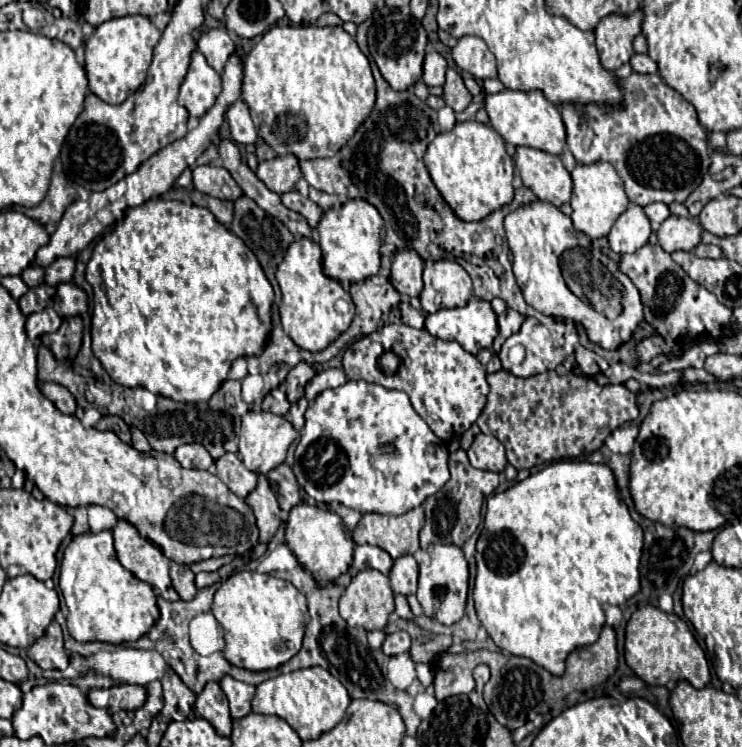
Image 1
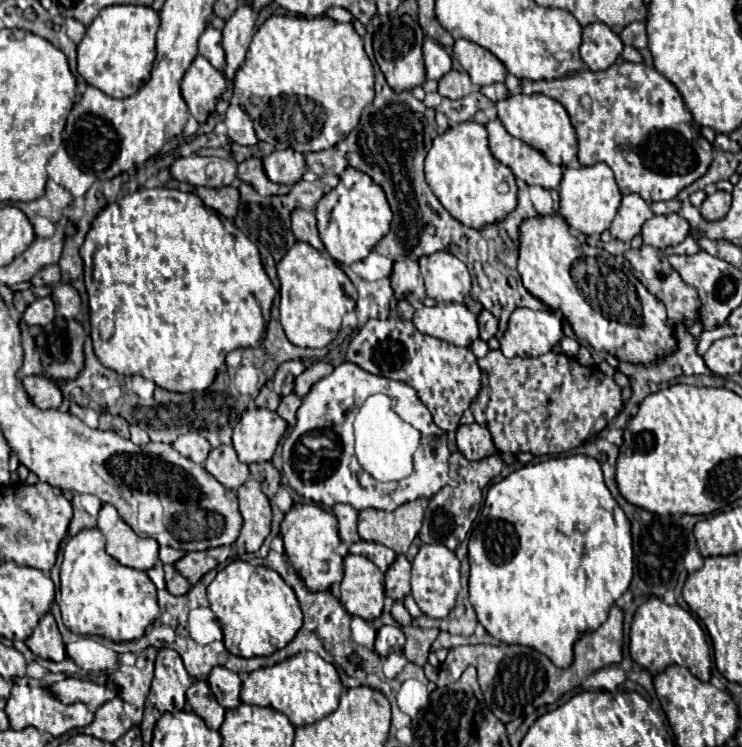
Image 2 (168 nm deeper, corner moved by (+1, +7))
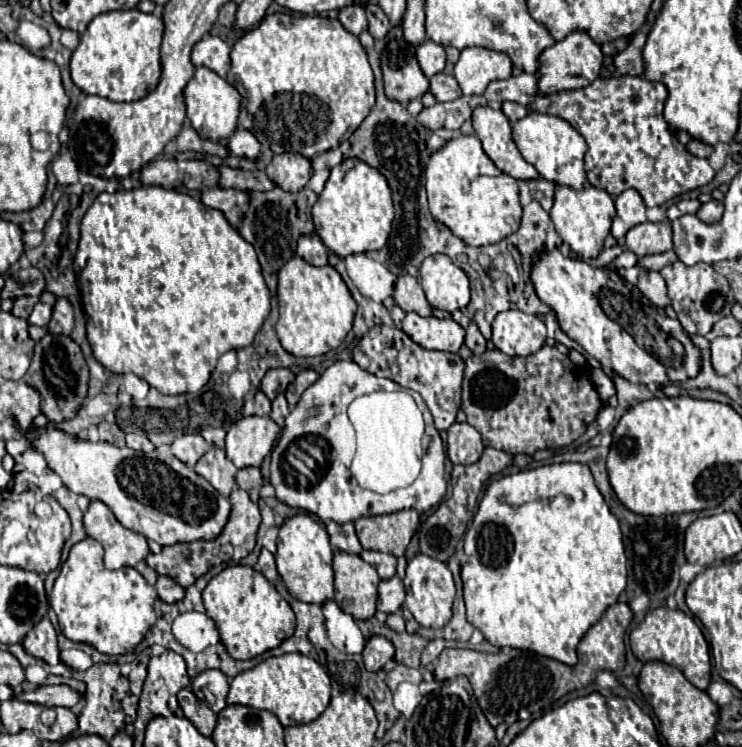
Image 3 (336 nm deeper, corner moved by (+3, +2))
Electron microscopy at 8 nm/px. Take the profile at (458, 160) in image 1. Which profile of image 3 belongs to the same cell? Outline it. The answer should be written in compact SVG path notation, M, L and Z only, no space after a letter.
M457 135L447 141L443 149L431 155L425 175L431 215L467 245L491 245L519 229L523 209L519 203L517 181L495 167L485 155L477 135Z

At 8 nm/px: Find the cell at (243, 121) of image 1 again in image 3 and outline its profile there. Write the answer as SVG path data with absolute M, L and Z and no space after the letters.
M239 127L231 137L229 137L229 151L237 157L245 157L245 159L259 159L261 155L261 147L259 141L243 127Z

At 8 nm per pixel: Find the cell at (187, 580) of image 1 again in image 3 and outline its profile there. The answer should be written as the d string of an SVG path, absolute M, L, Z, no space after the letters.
M159 577L157 583L155 583L155 589L157 589L157 595L161 601L165 603L177 603L185 597L185 589L181 585L177 585L171 577Z

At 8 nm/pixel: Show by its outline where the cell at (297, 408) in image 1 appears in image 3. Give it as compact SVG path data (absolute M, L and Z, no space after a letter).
M279 393L273 401L273 409L271 409L271 419L279 425L279 427L285 427L285 419L290 413L290 409L285 398L284 393Z

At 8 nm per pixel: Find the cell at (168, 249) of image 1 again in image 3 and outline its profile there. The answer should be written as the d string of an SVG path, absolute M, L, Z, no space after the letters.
M137 187L137 189L115 191L115 193L101 193L93 201L93 205L87 209L81 221L81 239L79 239L79 249L75 253L75 261L77 263L85 261L83 269L79 271L77 281L81 289L83 309L87 315L87 339L93 349L95 359L111 373L135 373L137 377L145 379L151 387L159 389L165 395L195 393L203 389L203 385L209 381L211 371L215 369L217 359L231 349L241 349L241 347L251 345L255 333L261 329L263 321L267 319L271 311L271 293L262 275L255 249L227 223L221 211L209 209L201 201L193 199L191 195L177 193L173 189Z

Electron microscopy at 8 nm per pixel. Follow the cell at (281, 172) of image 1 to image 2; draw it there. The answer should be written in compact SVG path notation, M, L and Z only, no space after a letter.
M287 148L275 150L267 158L263 158L263 168L267 178L275 184L293 186L305 174L305 157L303 154Z

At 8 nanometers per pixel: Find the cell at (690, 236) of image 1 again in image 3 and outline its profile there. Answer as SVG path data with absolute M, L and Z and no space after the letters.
M651 221L635 225L625 235L625 249L633 251L637 257L665 253L673 249L671 227L667 223L651 223Z

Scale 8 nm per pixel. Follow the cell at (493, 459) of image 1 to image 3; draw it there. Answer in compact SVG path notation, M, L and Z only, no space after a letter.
M453 423L447 429L447 457L451 463L477 463L483 453L483 441L469 423Z

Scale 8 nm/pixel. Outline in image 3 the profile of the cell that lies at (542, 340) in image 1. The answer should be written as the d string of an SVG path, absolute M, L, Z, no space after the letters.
M523 311L499 313L491 329L493 345L511 357L527 357L539 351L545 343L545 325L535 315Z

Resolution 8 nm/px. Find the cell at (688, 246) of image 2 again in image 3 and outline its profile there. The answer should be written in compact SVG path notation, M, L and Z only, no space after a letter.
M665 251L665 253L659 253L659 255L645 255L645 257L639 257L639 265L643 269L649 269L649 271L661 271L665 265L671 265L677 261L677 255L675 251Z

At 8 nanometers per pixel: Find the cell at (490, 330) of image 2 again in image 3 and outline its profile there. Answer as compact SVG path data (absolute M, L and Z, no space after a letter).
M469 325L467 329L465 329L465 345L471 349L471 353L473 355L481 355L483 351L485 351L485 337L479 333L479 329L477 329L477 325Z

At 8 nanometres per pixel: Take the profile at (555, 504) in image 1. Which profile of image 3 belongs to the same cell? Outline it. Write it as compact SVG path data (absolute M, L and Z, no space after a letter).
M551 463L551 465L541 465L535 469L525 469L515 475L507 475L503 479L493 481L481 503L479 511L469 525L465 533L465 555L467 563L461 565L461 579L463 579L463 599L465 599L467 621L483 633L483 637L495 645L495 647L513 647L513 649L529 649L539 655L557 659L565 665L575 665L577 663L577 645L587 633L587 629L601 619L605 609L613 603L617 603L619 593L625 589L625 579L627 579L627 557L625 557L625 548L623 539L621 539L621 529L619 521L615 515L609 511L605 499L601 497L599 489L595 487L593 475L587 465L583 463Z

